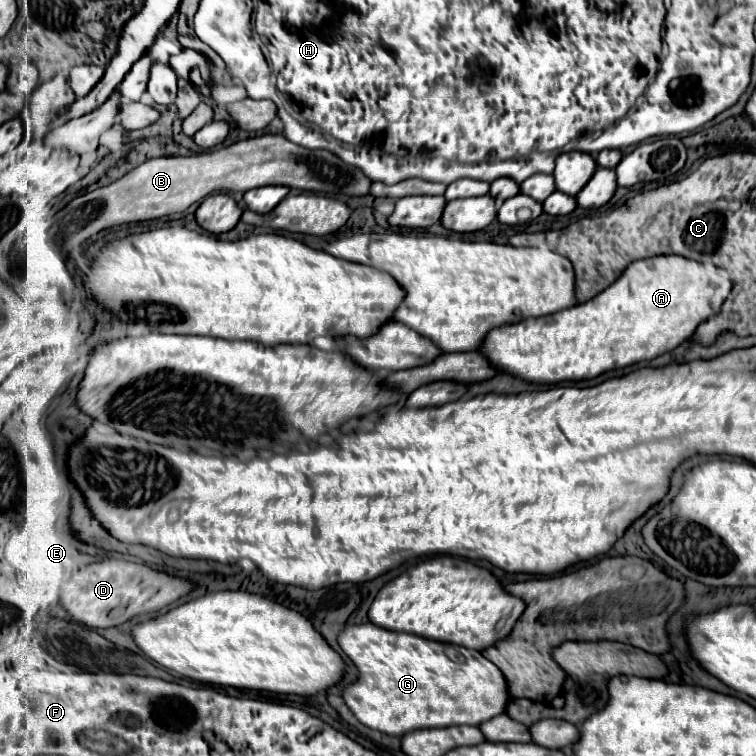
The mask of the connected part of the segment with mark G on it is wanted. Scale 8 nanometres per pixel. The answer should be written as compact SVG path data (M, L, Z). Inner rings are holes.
M374 623L350 625L338 635L338 643L344 655L358 667L360 679L344 689L344 701L360 723L386 735L402 737L416 729L436 729L450 725L482 725L484 721L506 711L510 701L508 685L502 671L488 661L480 651L460 647L464 655L462 663L452 661L446 655L446 645L440 641L424 639L412 633L396 633L382 629Z

